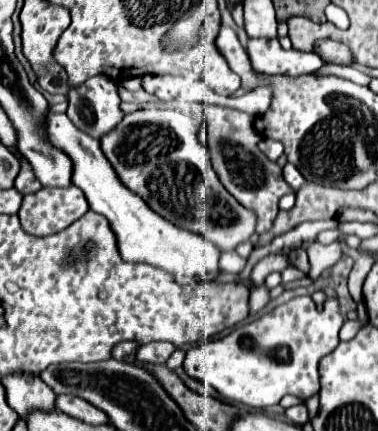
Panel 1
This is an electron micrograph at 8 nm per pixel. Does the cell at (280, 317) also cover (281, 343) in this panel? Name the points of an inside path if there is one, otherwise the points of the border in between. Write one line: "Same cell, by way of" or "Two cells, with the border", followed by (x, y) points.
Same cell, by way of (279, 330)

